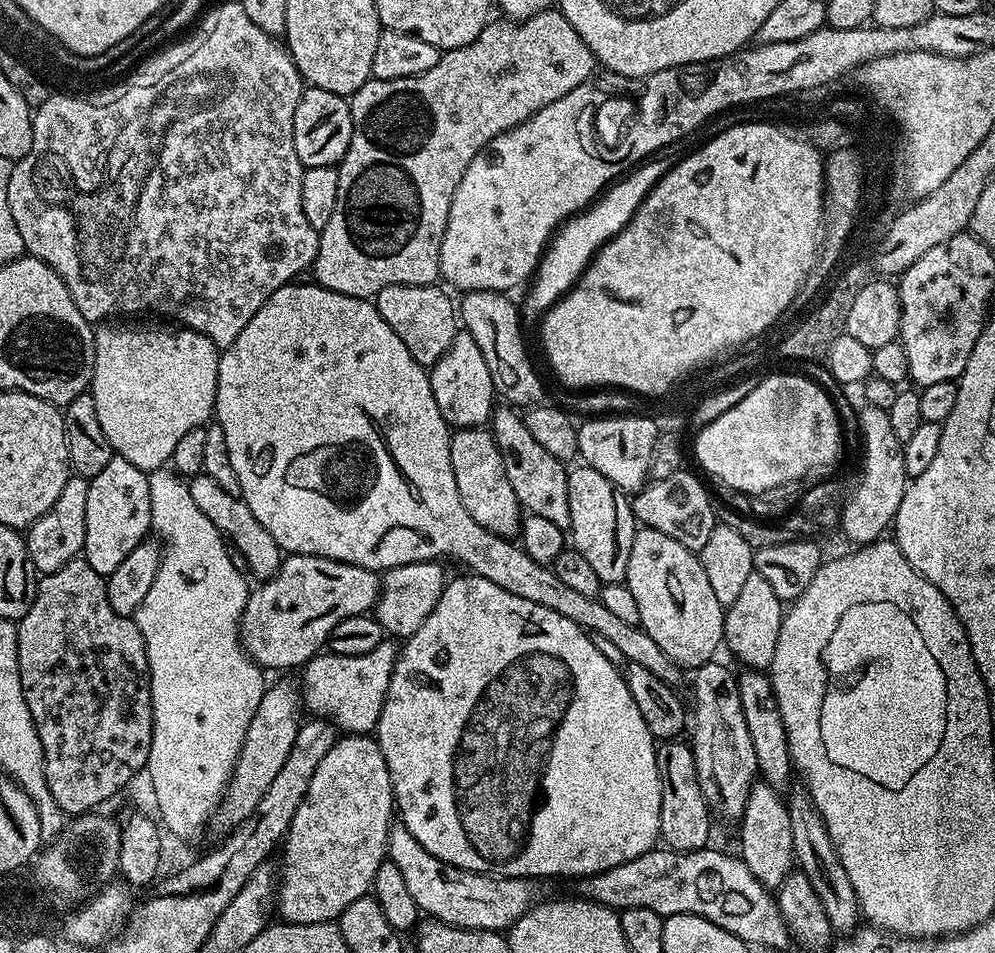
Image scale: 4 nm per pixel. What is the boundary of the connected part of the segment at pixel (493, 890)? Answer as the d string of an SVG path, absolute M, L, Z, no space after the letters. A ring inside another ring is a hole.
M394 826L388 831L387 859L402 872L417 909L423 915L425 912L425 917L441 920L455 928L503 933L516 924L518 918L536 907L541 899L540 888L536 885L539 883L535 879L527 876L489 876L486 872L471 872L450 866L434 858L434 854L419 845L418 838L414 838L410 830L403 826Z

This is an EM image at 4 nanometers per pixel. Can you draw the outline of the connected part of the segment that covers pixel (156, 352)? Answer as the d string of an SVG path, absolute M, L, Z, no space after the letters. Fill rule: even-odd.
M104 322L95 329L96 349L90 394L94 398L94 407L98 409L98 422L113 453L138 466L138 470L157 472L171 461L174 446L178 446L186 430L207 425L213 419L220 352L206 334L192 328L116 323L120 322Z

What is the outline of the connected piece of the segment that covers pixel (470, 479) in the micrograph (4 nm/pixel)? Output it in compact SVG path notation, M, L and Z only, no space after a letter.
M484 426L455 429L450 442L450 466L454 466L454 482L458 482L458 498L462 498L462 506L466 506L470 518L474 518L474 522L478 522L478 526L490 530L495 536L515 537L520 530L522 509L514 494L514 486L510 486L510 482L506 478L504 464L500 461L500 451L491 431Z

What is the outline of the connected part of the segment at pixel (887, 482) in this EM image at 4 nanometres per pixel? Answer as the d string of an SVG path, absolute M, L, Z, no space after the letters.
M864 404L859 409L860 434L859 443L864 443L864 469L860 472L860 481L851 489L840 518L839 531L852 546L867 546L881 539L884 532L893 527L898 506L904 497L904 490L910 478L904 469L904 446L902 441L894 438L894 430L890 426L890 418L886 410L878 410L878 406Z

